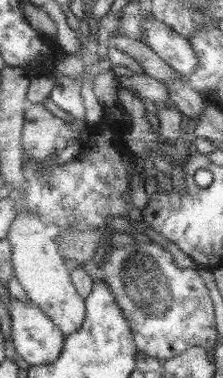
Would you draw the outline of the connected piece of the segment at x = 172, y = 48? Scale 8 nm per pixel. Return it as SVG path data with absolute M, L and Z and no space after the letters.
M143 17L145 43L176 72L189 76L199 65L191 42L153 17Z

